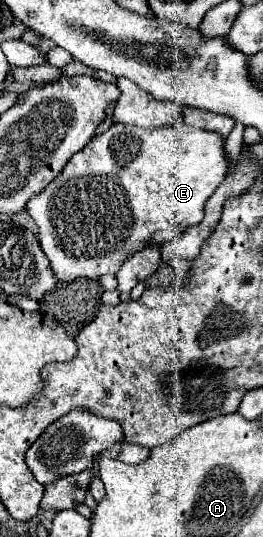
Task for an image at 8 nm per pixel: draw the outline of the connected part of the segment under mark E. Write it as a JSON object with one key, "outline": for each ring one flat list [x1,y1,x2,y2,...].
{"outline":[[184,122,178,126,158,126,158,128,140,128,134,124,112,124,104,134,94,136,92,142,88,142,88,146,84,146,84,150,76,152,74,158,68,162,68,166,64,166,64,170,40,194,36,194,36,198,32,198,26,208,38,226,40,244,46,244,46,256,50,260,54,276,58,280,74,280,80,276,98,280,104,274,116,274,118,268,122,266,122,262,128,260,132,254,140,252,142,248,146,248,150,244,164,244,170,238,176,238,180,232,184,232,184,228,198,224,204,218,204,204,214,194,214,190,224,182,226,172,228,172,228,162,226,162,226,154,224,154,224,136,222,134,192,128]]}

